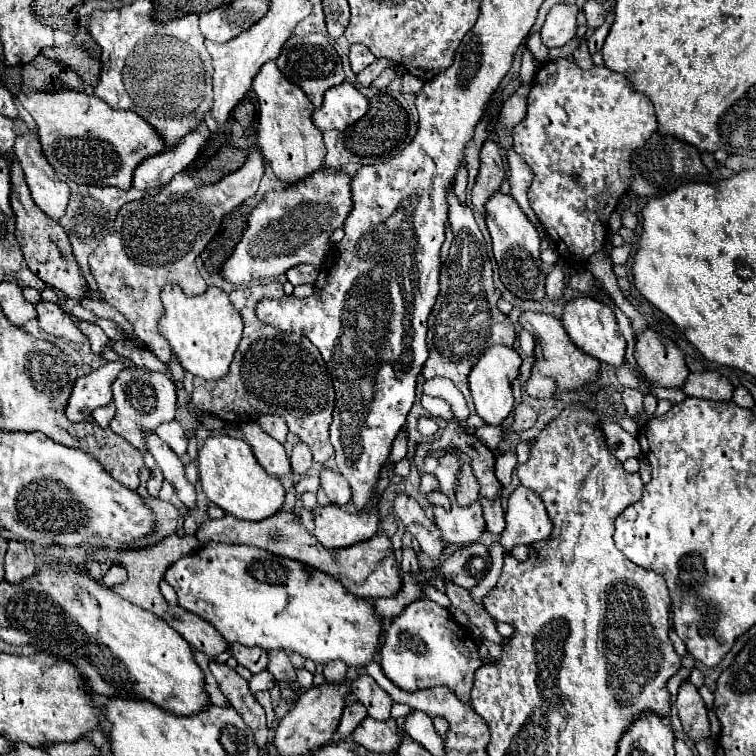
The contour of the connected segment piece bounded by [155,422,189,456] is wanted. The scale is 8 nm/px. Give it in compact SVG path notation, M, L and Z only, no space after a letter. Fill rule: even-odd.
M167 422L167 424L161 424L161 426L155 430L155 434L157 434L161 440L165 440L165 442L171 446L171 450L173 450L175 454L183 456L183 454L187 452L189 440L187 440L185 430L179 426L179 422Z

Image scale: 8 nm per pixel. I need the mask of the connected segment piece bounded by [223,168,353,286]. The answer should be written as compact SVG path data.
M321 168L307 180L269 192L249 214L247 230L227 260L223 274L235 284L249 284L253 278L271 278L285 274L297 264L321 266L329 252L329 238L337 228L343 228L347 214L353 208L351 176L343 168Z

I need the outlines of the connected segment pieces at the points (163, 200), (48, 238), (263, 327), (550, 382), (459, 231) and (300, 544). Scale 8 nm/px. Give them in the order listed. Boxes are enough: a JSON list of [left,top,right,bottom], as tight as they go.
[[89,150,261,362],[11,160,89,300],[191,280,335,464],[519,312,599,398],[423,190,515,428],[197,508,401,598]]

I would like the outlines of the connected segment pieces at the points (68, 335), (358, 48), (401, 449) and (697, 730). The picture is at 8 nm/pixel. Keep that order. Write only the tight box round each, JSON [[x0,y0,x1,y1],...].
[[35,302,85,342],[349,44,375,74],[384,428,407,468],[675,682,711,742]]

